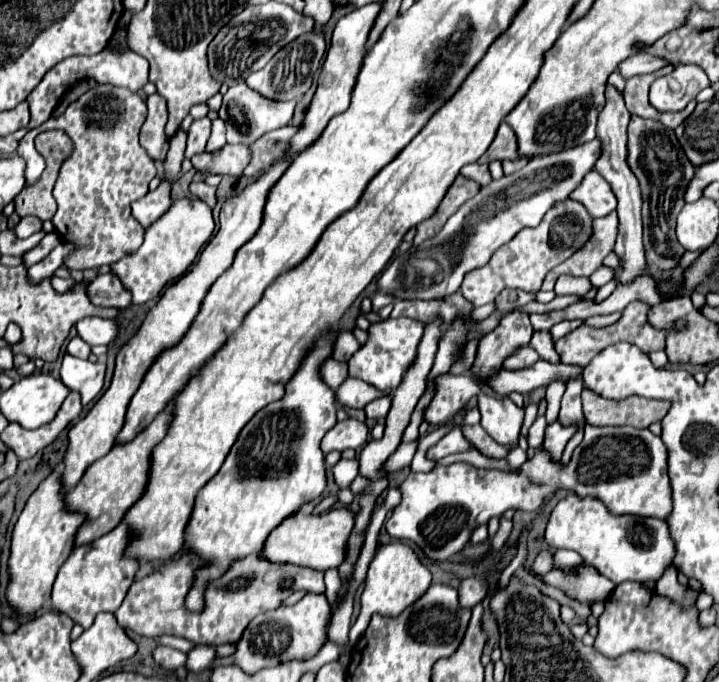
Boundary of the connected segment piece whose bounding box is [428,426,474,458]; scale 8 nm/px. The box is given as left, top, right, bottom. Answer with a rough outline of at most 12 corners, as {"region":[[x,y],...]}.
{"region":[[456,426],[436,446],[428,458],[474,450],[464,438],[462,426]]}

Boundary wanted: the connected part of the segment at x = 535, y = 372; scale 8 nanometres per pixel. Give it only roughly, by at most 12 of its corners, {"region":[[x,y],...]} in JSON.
{"region":[[538,360],[522,370],[502,368],[488,384],[508,396],[554,380],[582,376],[582,366]]}

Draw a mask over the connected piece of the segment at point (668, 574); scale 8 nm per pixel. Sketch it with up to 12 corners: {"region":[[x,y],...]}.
{"region":[[674,566],[660,576],[656,592],[682,602],[696,602],[694,590],[678,582]]}

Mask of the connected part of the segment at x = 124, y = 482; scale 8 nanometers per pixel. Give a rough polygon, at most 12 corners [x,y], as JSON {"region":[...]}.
{"region":[[172,402],[132,442],[114,446],[66,494],[86,516],[74,548],[118,526],[148,480]]}

